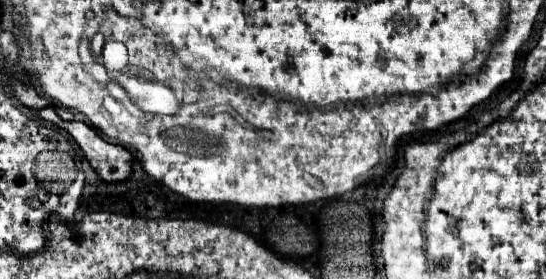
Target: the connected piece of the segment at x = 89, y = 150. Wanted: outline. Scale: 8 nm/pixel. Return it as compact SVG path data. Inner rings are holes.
M48 107L48 111L40 111L42 117L46 117L48 121L60 125L62 129L66 129L76 143L82 147L88 163L92 165L92 169L104 179L104 181L126 181L132 175L132 163L134 163L134 155L124 149L122 145L114 145L104 141L92 127L88 127L86 123L80 121L62 121L54 107Z

